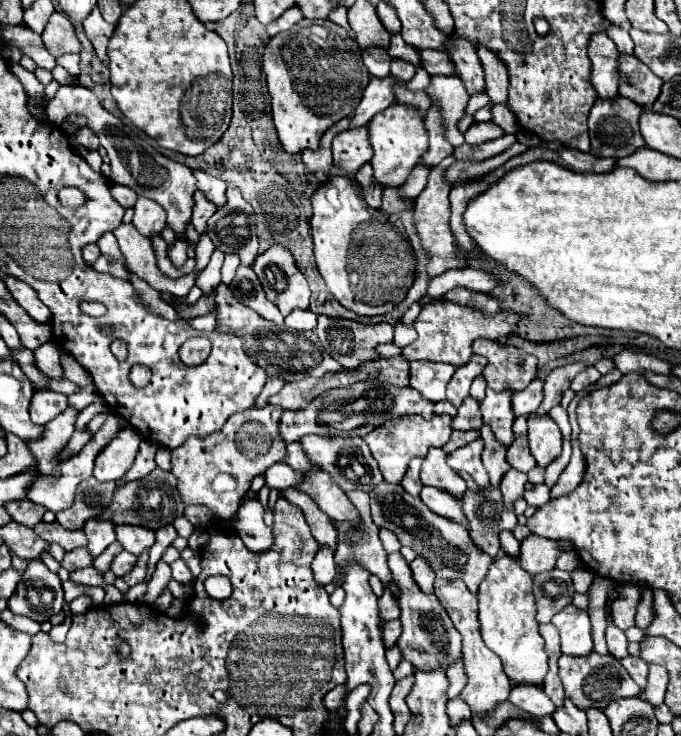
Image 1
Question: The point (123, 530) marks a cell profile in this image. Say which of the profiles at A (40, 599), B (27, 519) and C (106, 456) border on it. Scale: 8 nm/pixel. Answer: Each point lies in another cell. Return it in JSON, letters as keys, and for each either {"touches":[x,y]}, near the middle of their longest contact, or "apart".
{"A":"apart","B":"apart","C":"apart"}

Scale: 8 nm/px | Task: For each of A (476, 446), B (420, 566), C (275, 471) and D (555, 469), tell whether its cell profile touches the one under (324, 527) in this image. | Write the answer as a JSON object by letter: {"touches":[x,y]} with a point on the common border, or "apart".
{"A":"apart","B":"apart","C":{"touches":[287,488]},"D":"apart"}

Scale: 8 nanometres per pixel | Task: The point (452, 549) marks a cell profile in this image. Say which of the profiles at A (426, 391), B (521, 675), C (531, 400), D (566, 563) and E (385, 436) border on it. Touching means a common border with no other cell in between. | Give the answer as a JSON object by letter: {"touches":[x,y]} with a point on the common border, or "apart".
{"A":"apart","B":{"touches":[484,577]},"C":"apart","D":"apart","E":{"touches":[391,482]}}

